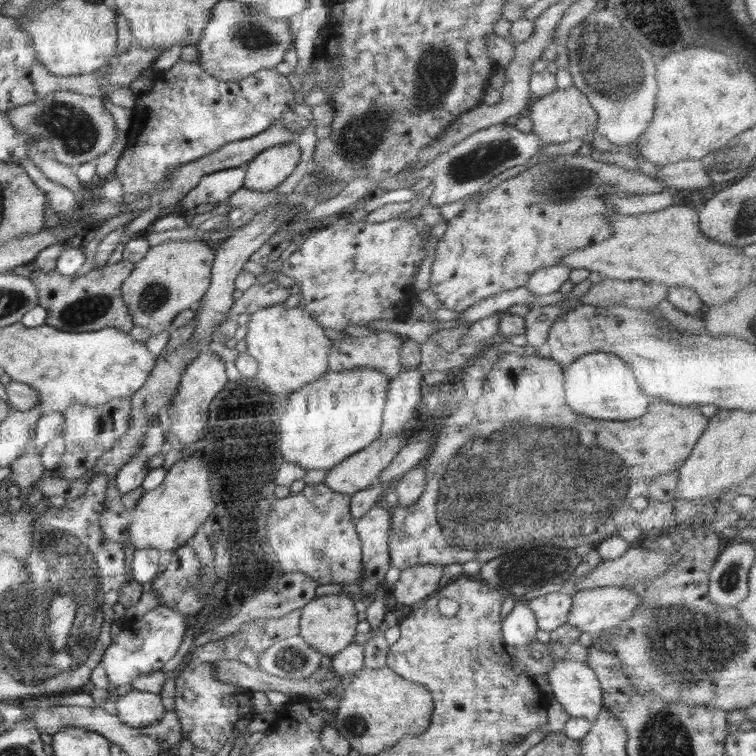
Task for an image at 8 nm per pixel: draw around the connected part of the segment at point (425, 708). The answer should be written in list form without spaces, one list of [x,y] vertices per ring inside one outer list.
[[[390,668],[361,669],[344,690],[333,726],[361,755],[377,755],[406,736],[418,736],[431,724],[435,699],[418,684],[395,674]]]

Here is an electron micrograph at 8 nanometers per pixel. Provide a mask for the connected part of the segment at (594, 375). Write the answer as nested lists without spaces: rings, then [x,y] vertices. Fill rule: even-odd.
[[[604,351],[593,352],[577,358],[569,365],[562,365],[565,378],[565,401],[574,412],[600,420],[632,420],[640,418],[651,403],[652,398],[640,388],[639,382],[634,378],[631,368],[626,362],[614,354]]]

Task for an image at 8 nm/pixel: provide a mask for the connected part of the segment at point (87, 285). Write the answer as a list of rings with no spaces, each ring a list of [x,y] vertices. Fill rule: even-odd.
[[[34,261],[13,268],[13,273],[18,276],[28,277],[37,288],[39,305],[46,308],[48,318],[44,325],[52,326],[56,331],[70,333],[86,333],[114,328],[129,333],[134,327],[130,311],[122,298],[121,286],[134,269],[134,264],[129,261],[120,261],[107,265],[101,269],[92,269],[82,276],[68,276],[60,274],[56,269],[39,271],[34,266]]]

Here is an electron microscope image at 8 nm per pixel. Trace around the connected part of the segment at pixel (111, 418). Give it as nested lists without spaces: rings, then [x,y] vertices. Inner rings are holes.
[[[129,397],[113,398],[101,405],[88,406],[75,402],[62,412],[63,428],[61,438],[65,441],[66,450],[55,469],[65,479],[77,479],[86,475],[90,468],[101,459],[102,454],[114,446],[118,446],[119,438],[129,427],[131,402]]]

